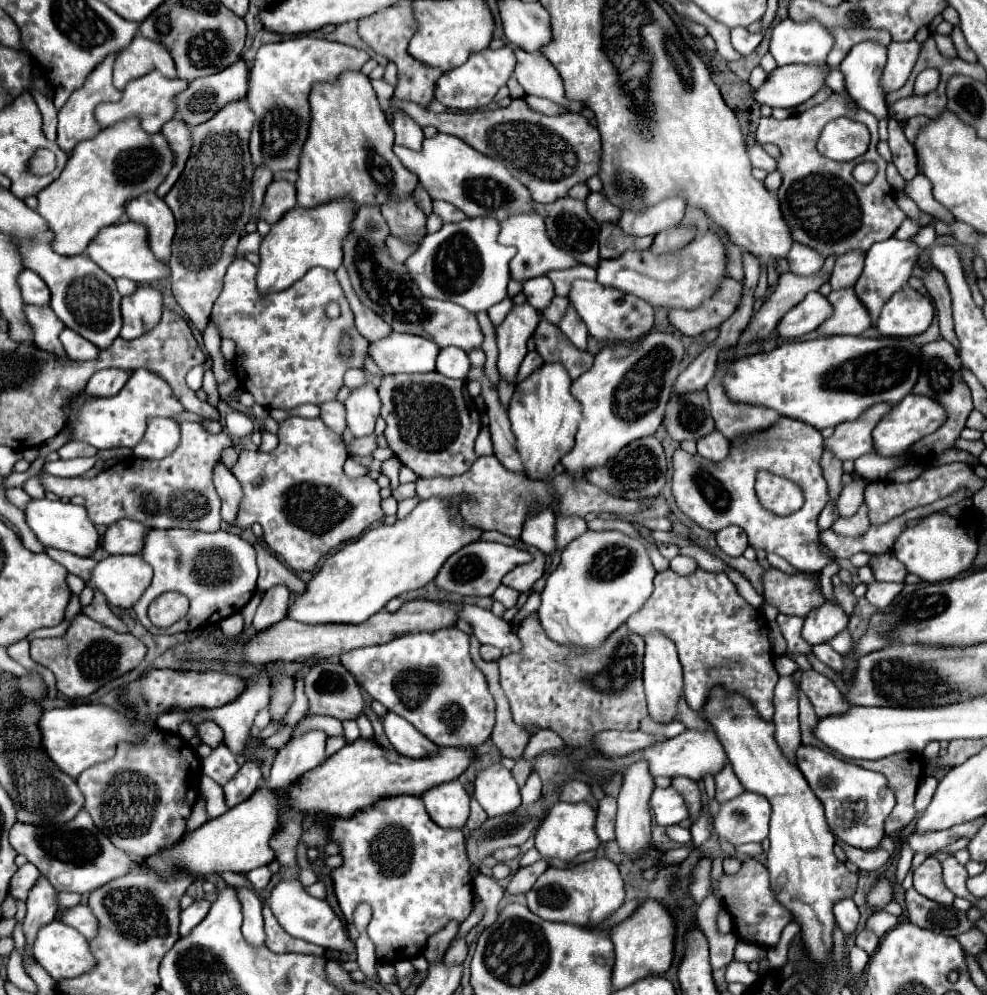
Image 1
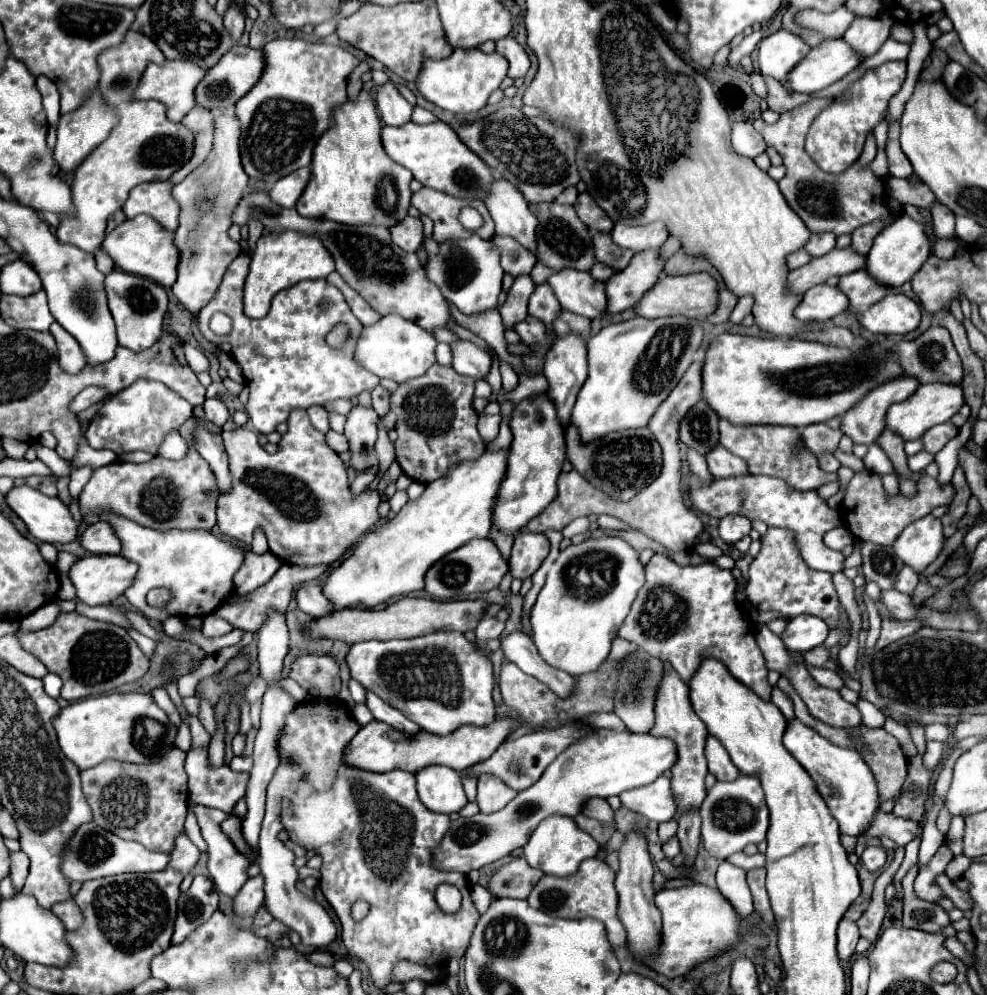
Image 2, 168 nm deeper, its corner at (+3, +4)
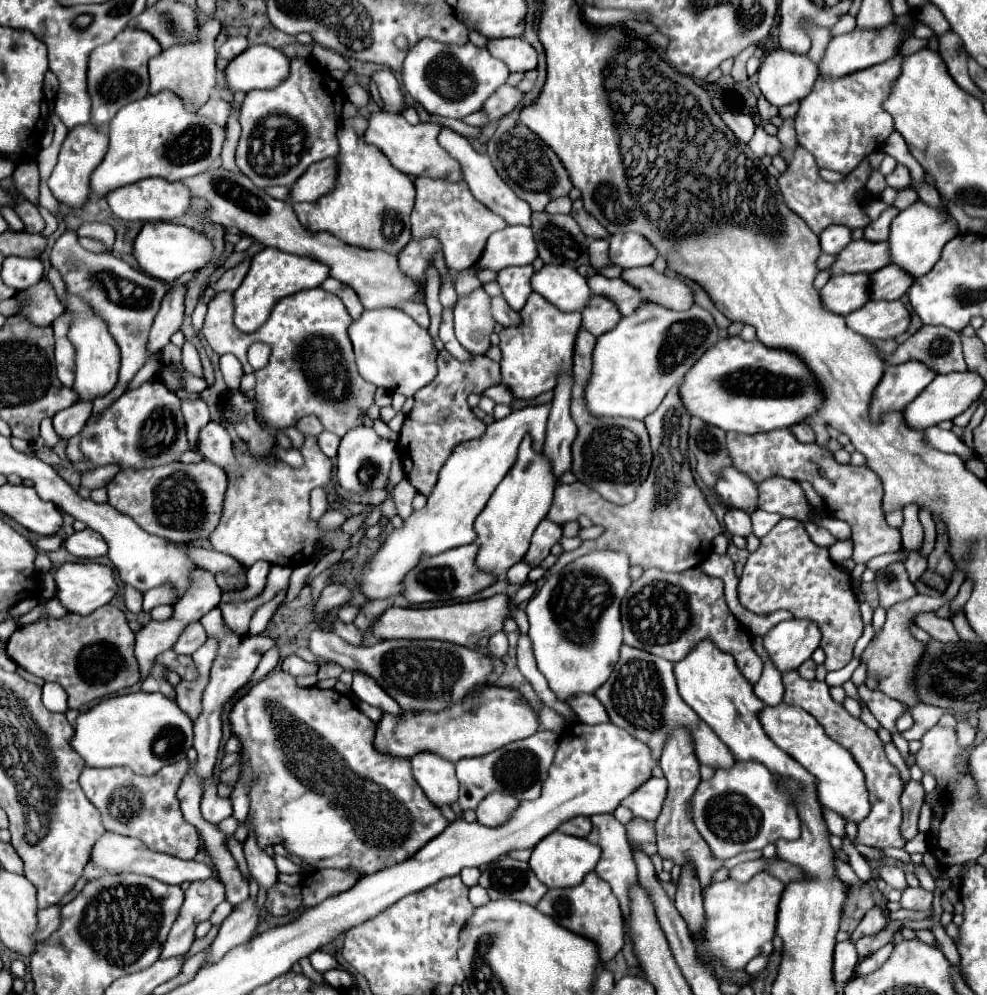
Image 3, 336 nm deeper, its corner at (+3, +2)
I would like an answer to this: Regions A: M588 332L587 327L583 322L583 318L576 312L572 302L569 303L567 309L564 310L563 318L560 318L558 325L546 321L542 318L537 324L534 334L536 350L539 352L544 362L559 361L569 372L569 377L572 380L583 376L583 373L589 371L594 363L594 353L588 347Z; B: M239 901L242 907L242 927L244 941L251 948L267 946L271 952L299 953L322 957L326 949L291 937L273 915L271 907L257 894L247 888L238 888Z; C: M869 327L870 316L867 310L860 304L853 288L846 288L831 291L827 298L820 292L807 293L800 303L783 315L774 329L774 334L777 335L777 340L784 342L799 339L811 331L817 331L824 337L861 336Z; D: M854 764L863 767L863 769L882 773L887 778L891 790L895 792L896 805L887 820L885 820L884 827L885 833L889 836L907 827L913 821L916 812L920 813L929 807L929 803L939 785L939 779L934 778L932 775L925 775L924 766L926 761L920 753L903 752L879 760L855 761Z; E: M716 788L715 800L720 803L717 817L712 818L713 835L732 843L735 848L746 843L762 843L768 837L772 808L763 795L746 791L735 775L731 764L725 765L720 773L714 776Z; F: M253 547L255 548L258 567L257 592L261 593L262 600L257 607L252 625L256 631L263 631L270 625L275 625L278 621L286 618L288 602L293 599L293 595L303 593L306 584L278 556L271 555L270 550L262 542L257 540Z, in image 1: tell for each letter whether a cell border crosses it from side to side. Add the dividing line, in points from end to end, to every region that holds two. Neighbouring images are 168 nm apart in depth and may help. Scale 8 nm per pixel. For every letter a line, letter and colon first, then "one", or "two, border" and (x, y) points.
A: two, border (558, 325), (558, 328), (573, 344), (579, 348), (588, 349)
B: two, border (265, 903), (261, 910), (265, 933), (264, 945)
C: two, border (827, 298), (831, 307), (831, 313), (816, 330)
D: two, border (925, 775), (918, 782), (912, 800), (912, 806), (916, 811)
E: two, border (745, 790), (733, 799), (720, 804)
F: two, border (261, 593), (275, 584), (283, 584), (293, 594)

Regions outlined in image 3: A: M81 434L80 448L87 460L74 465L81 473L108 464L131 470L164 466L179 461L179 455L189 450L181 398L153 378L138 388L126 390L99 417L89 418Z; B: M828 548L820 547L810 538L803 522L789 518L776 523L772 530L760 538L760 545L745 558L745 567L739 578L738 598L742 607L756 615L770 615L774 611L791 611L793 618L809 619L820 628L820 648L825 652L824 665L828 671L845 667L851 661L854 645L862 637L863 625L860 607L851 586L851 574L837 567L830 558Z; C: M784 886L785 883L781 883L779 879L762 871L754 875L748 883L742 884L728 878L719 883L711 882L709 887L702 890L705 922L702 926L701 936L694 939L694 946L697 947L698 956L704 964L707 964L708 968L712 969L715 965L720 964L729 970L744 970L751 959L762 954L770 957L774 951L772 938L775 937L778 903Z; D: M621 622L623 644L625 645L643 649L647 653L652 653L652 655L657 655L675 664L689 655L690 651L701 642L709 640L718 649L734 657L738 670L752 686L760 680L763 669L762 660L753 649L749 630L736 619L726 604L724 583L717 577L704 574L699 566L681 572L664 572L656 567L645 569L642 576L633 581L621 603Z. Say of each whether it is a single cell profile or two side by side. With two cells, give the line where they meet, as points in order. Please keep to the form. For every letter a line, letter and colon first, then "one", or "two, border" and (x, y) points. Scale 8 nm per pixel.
A: one
B: one
C: one
D: one

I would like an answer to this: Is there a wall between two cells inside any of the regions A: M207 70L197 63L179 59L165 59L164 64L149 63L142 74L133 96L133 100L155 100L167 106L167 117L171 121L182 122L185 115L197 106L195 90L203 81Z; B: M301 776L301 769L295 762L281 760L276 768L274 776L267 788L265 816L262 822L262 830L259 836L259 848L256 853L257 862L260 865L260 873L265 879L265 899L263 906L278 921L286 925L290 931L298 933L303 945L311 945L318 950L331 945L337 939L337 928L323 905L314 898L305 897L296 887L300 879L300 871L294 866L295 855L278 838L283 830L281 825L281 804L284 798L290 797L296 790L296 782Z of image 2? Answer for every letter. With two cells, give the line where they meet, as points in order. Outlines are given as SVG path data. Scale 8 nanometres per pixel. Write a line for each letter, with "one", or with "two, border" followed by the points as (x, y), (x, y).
A: one
B: one

